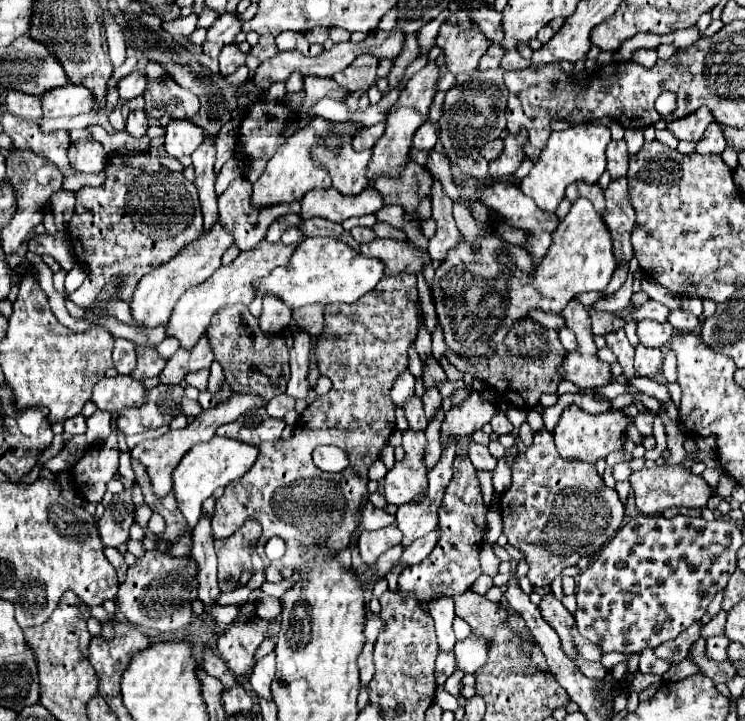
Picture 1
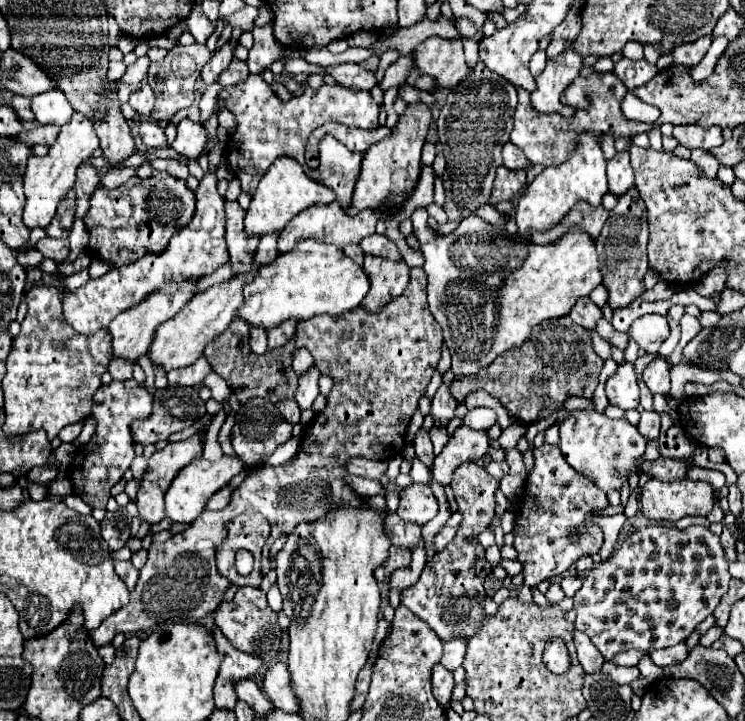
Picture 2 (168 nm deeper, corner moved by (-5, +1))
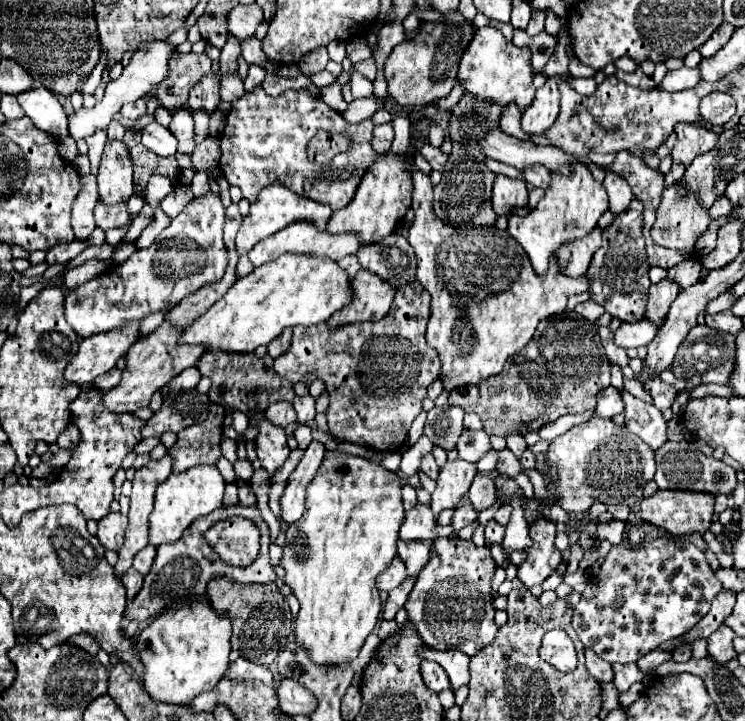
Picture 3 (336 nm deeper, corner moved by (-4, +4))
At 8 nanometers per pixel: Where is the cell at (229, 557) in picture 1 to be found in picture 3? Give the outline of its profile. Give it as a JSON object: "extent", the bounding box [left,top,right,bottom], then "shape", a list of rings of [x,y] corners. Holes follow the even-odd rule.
{"extent":[205,517,261,567],"shape":[[[247,517],[223,519],[215,523],[205,537],[221,561],[233,567],[247,567],[257,559],[261,533]]]}

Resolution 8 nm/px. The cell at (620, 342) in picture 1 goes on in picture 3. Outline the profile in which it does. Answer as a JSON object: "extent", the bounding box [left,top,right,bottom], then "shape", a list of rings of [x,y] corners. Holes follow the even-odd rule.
{"extent":[597,387,625,417],"shape":[[[605,387],[601,395],[597,395],[597,415],[599,417],[613,417],[617,413],[623,413],[625,403],[621,403],[621,393],[615,391],[615,387]]]}

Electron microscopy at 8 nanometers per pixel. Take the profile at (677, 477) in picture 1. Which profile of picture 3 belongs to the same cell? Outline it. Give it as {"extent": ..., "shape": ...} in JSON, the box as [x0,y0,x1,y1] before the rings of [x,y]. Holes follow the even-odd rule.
{"extent":[639,489,713,535],"shape":[[[659,489],[651,497],[643,499],[639,505],[639,517],[647,523],[653,523],[657,527],[663,527],[671,535],[687,535],[693,531],[705,533],[711,527],[713,521],[713,495],[693,495],[693,491],[665,491]]]}

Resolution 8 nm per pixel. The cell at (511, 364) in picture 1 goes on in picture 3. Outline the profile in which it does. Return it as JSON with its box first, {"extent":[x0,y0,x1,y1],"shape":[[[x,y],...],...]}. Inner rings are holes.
{"extent":[449,311,609,437],"shape":[[[563,311],[561,315],[551,315],[543,319],[537,327],[537,335],[517,353],[501,375],[489,377],[481,383],[453,389],[449,393],[449,405],[459,405],[465,411],[473,411],[481,417],[483,429],[489,435],[507,437],[511,433],[529,433],[541,429],[541,425],[555,421],[567,413],[581,413],[597,405],[597,393],[609,387],[609,359],[601,345],[595,325],[587,319],[581,319],[575,311]]]}

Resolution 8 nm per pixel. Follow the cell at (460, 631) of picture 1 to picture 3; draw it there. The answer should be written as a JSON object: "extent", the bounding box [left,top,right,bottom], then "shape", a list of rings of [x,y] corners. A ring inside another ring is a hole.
{"extent":[399,503,477,541],"shape":[[[417,503],[413,509],[409,509],[405,513],[405,523],[401,525],[399,537],[409,541],[409,539],[437,539],[437,537],[448,537],[451,534],[456,534],[460,539],[471,541],[477,526],[477,520],[459,531],[455,531],[451,525],[435,525],[431,507],[427,503]]]}

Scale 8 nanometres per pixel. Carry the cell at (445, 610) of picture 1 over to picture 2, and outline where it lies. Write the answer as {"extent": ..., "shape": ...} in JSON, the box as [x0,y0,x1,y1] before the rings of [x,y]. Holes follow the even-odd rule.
{"extent":[440,638,466,672],"shape":[[[460,638],[454,640],[454,642],[446,642],[444,644],[444,656],[440,660],[440,664],[454,672],[458,666],[462,666],[462,658],[464,658],[464,652],[466,652],[466,642],[462,642]]]}

